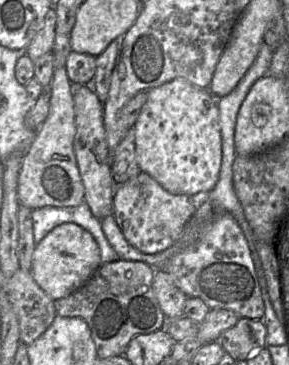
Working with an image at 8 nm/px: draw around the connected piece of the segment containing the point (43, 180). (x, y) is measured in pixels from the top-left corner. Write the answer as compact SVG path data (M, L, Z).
M55 67L50 84L50 108L45 121L24 156L18 176L19 205L34 210L43 207L74 207L84 201L84 186L74 154L74 85L64 67Z

